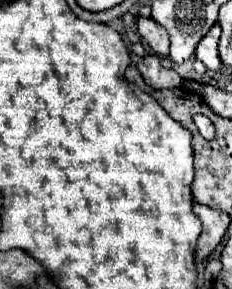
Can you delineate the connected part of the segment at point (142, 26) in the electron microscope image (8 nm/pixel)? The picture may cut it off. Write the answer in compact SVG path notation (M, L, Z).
M138 18L138 34L142 36L142 40L158 54L158 56L168 56L168 36L166 30L160 24L154 24L154 20L150 18Z

